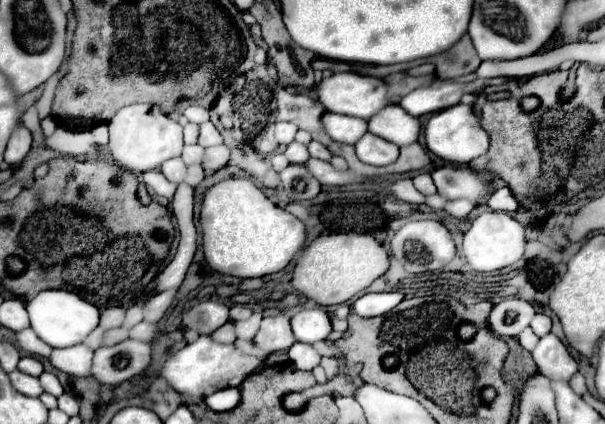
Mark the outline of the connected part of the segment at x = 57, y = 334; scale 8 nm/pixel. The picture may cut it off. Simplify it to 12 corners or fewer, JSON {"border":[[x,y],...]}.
{"border":[[63,289],[27,303],[31,329],[51,347],[83,341],[99,309]]}

